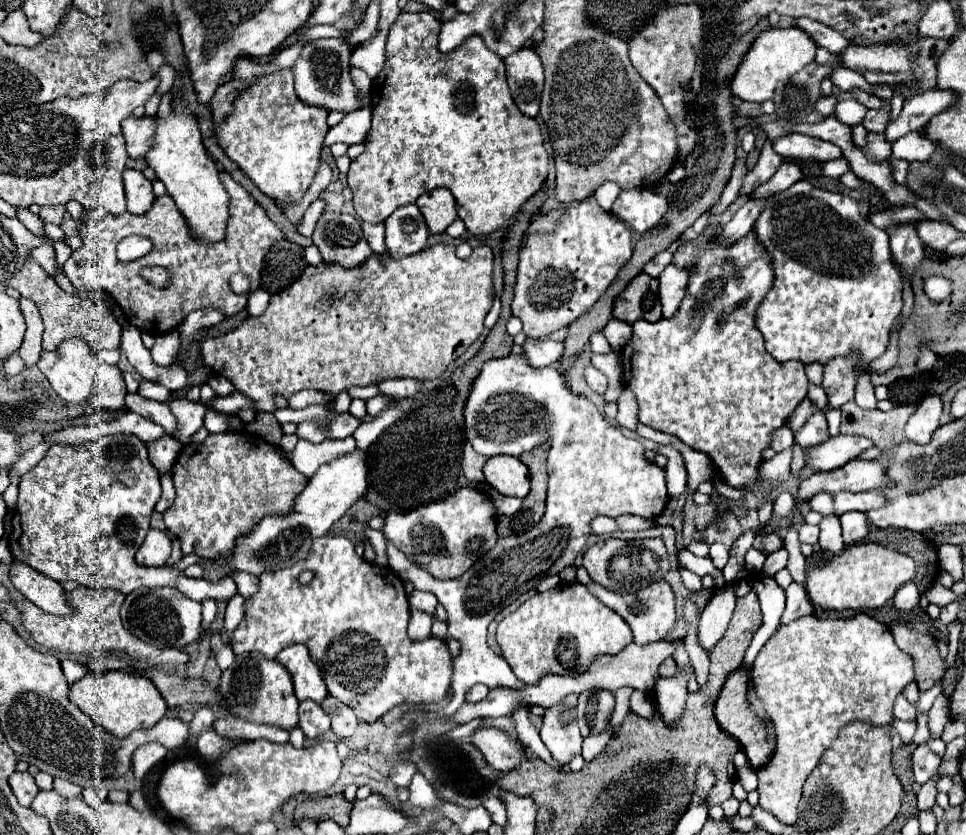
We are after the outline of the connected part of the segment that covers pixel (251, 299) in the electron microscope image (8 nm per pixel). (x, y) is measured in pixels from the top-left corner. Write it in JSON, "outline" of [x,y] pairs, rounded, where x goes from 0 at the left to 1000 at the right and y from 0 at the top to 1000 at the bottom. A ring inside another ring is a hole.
{"outline":[[[271,345],[259,350],[259,354],[257,354],[257,374],[259,374],[261,378],[271,376],[271,374],[275,371],[275,366],[277,366],[277,359],[280,359],[280,354],[277,354],[277,350],[271,347]]]}

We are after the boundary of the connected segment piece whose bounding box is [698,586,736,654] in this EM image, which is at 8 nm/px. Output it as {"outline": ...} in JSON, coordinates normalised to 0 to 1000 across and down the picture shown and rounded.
{"outline":[[[749,702],[741,709],[741,714],[727,733],[723,747],[723,766],[725,766],[725,776],[729,776],[731,783],[735,783],[737,776],[743,771],[743,766],[749,762],[756,740],[760,735],[760,728],[762,728],[760,704]]]}

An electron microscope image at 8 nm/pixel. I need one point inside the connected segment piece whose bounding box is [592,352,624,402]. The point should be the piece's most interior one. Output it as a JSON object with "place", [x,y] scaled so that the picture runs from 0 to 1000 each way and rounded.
{"place":[631,436]}

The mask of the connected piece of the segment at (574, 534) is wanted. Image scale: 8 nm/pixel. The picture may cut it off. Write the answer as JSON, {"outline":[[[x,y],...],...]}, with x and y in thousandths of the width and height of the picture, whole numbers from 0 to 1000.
{"outline":[[[528,424],[526,429],[516,429],[507,431],[501,436],[497,448],[489,457],[489,467],[482,477],[480,486],[480,513],[482,513],[482,525],[491,534],[495,544],[501,546],[516,546],[516,544],[526,544],[526,546],[538,547],[540,541],[547,541],[549,537],[569,527],[571,537],[567,544],[567,568],[569,568],[569,580],[566,584],[565,613],[561,623],[547,635],[545,640],[534,640],[534,642],[522,642],[516,647],[516,651],[503,661],[491,678],[484,680],[474,695],[455,695],[449,692],[445,685],[422,671],[408,651],[402,649],[402,675],[406,683],[414,687],[416,695],[427,697],[433,707],[441,707],[451,711],[453,721],[462,728],[464,733],[464,766],[474,766],[478,774],[476,786],[470,788],[470,834],[464,841],[462,848],[453,853],[443,853],[443,860],[458,860],[458,857],[468,857],[478,843],[480,843],[480,831],[495,817],[513,824],[513,822],[526,822],[526,824],[540,824],[545,822],[540,814],[532,810],[528,802],[526,793],[513,786],[505,771],[503,771],[503,754],[505,747],[511,743],[516,733],[520,733],[526,723],[530,723],[538,711],[555,704],[555,699],[565,692],[573,690],[580,683],[588,680],[594,675],[594,668],[598,661],[607,654],[607,644],[613,640],[611,625],[617,618],[644,618],[644,616],[656,616],[665,620],[679,620],[685,616],[685,611],[692,604],[692,589],[689,589],[689,575],[687,575],[687,563],[681,560],[679,556],[671,553],[667,549],[667,534],[660,527],[648,525],[640,513],[636,513],[621,493],[619,489],[605,474],[592,469],[588,462],[582,460],[582,448],[573,438],[565,441],[549,441],[545,436],[542,426],[532,426]]]}

